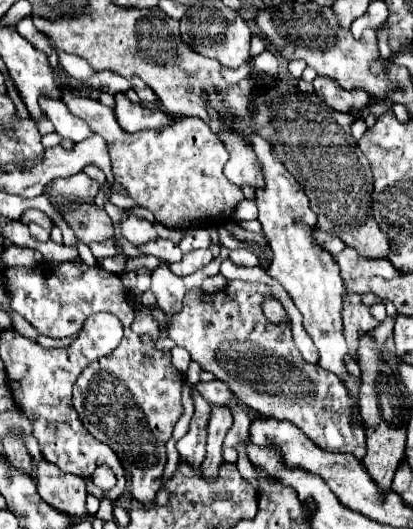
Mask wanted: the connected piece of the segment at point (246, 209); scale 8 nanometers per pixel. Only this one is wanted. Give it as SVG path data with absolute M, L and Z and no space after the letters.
M242 200L236 206L234 220L254 220L256 218L256 200Z

